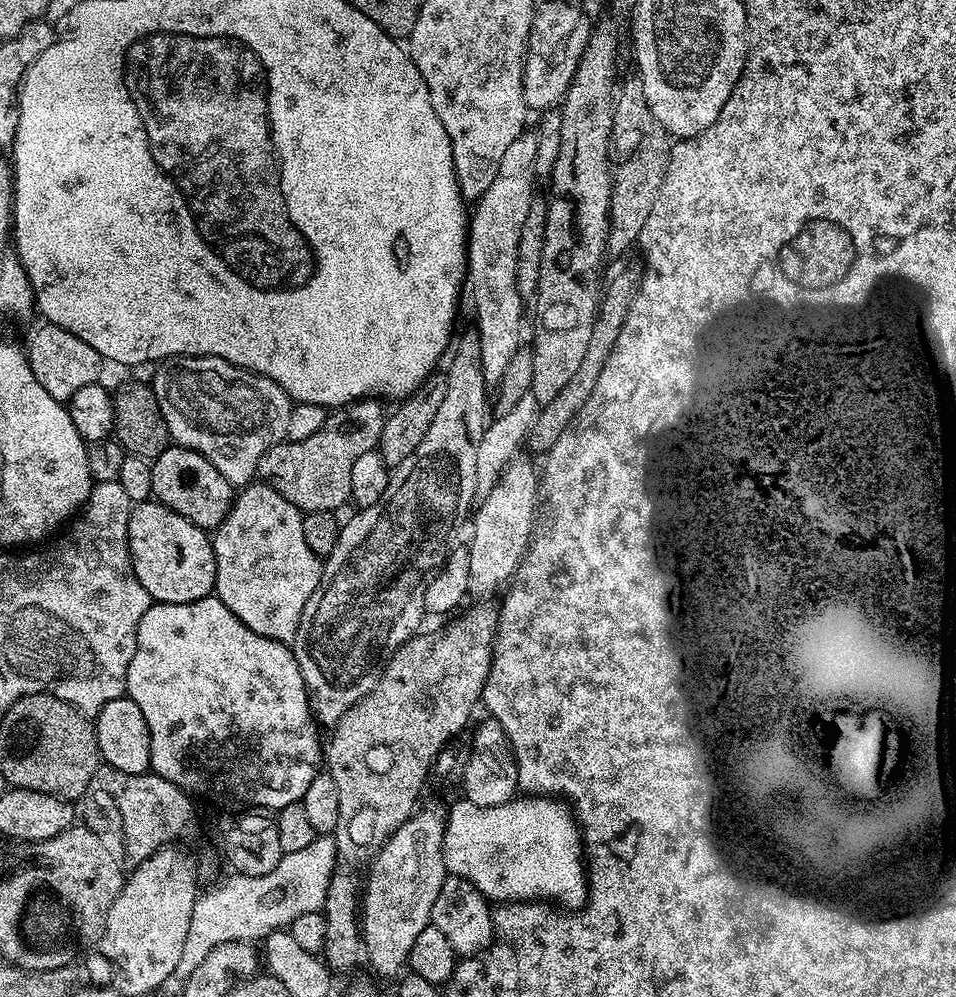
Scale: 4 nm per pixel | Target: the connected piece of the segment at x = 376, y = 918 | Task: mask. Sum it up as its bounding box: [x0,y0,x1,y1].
[362,807,447,976]

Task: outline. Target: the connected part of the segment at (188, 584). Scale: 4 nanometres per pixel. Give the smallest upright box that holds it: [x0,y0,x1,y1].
[128,498,216,604]

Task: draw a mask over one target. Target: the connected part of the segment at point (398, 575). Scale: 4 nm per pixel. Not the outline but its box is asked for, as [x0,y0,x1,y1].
[290,326,490,726]

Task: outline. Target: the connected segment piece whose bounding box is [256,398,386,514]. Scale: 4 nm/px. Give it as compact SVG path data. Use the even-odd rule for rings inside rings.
M376 398L353 400L342 408L329 411L326 422L310 438L285 439L270 446L256 467L259 483L278 490L286 502L294 502L301 512L335 513L351 501L350 473L354 461L361 454L373 451L380 443L382 426L386 419L386 408Z

